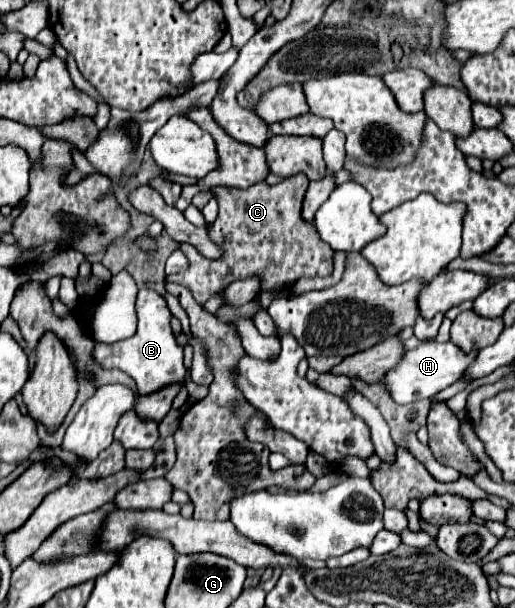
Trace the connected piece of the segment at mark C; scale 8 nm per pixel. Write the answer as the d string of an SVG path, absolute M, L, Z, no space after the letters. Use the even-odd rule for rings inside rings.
M297 175L273 187L265 181L247 189L213 187L213 195L219 203L219 215L209 229L209 237L217 245L223 245L223 257L219 261L207 261L205 257L199 257L191 245L181 245L181 251L189 259L189 267L185 273L173 273L167 279L171 283L185 285L191 289L195 301L203 303L211 293L251 275L259 275L263 279L263 289L295 283L301 277L329 275L333 271L333 253L323 245L323 241L319 241L313 223L307 223L301 217L307 183L309 181L305 177Z

